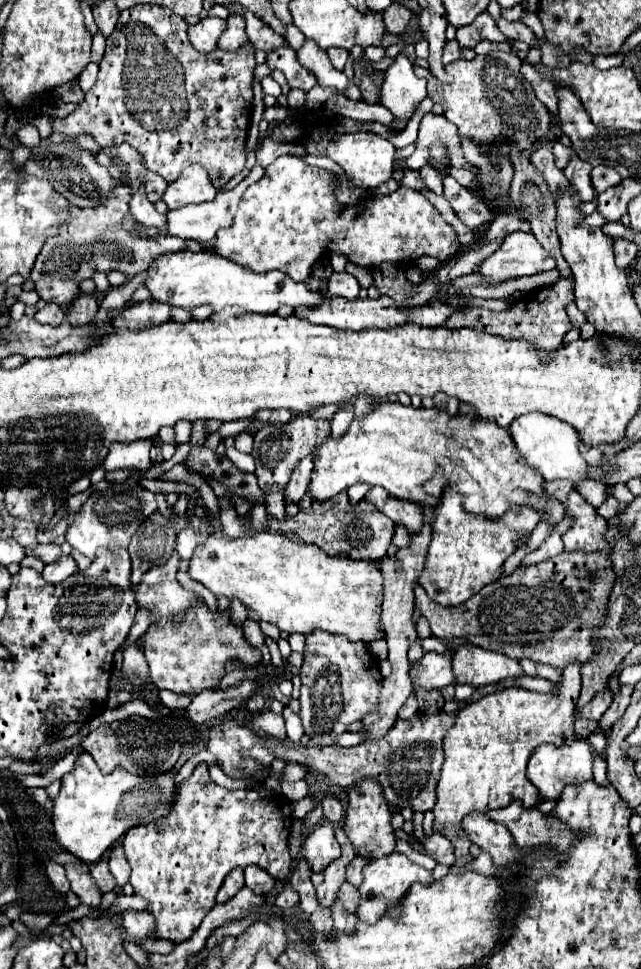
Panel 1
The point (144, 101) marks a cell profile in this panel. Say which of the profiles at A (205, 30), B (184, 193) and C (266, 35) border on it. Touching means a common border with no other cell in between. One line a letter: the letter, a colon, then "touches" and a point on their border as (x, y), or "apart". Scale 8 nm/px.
A: touches (193, 45)
B: touches (201, 167)
C: touches (252, 44)

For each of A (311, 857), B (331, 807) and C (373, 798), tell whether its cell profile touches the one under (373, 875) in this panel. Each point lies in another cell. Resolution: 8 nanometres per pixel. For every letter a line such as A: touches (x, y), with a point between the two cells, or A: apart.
A: apart
B: apart
C: touches (383, 856)

